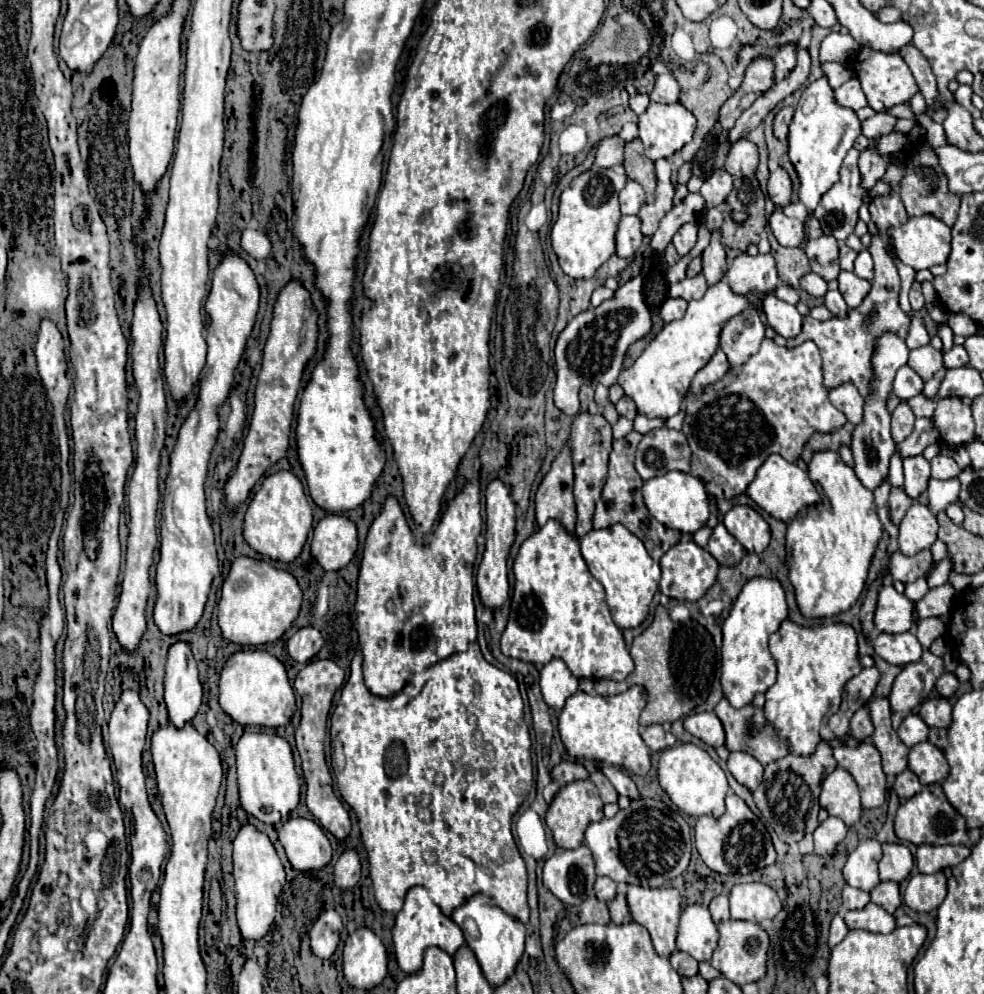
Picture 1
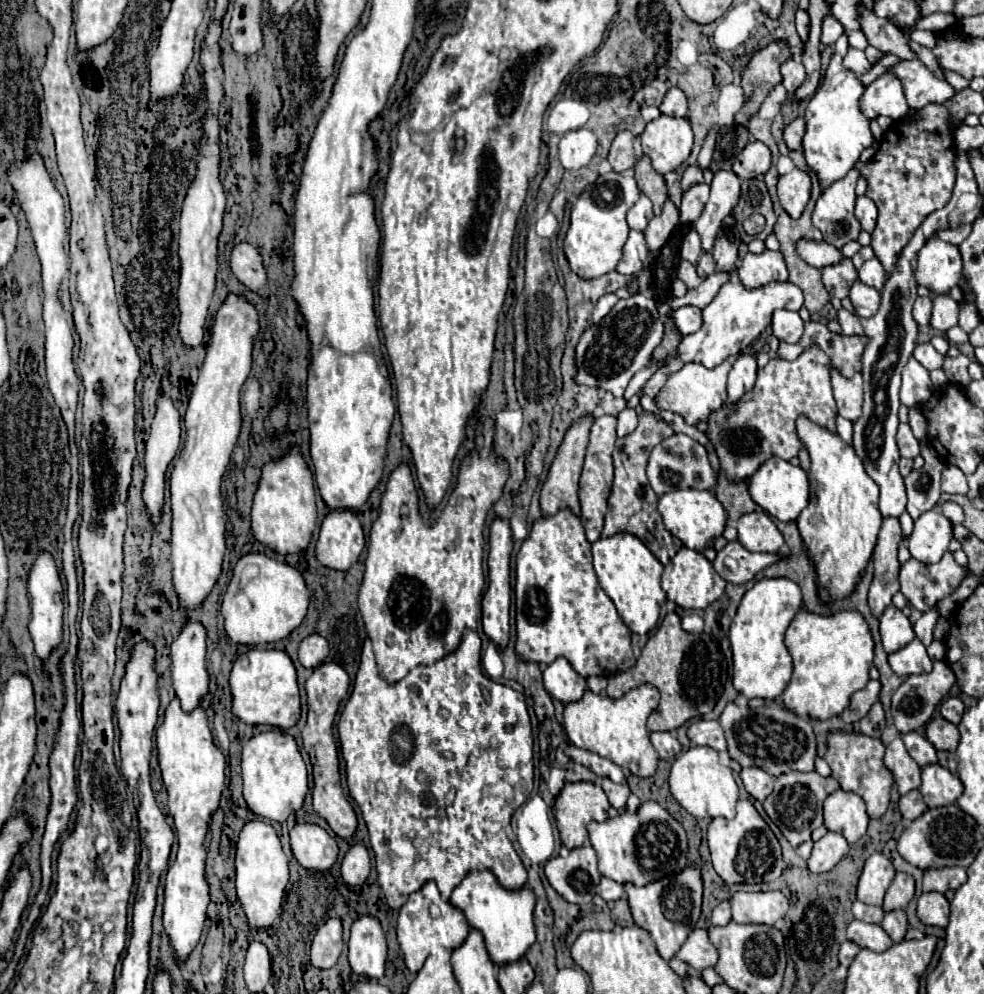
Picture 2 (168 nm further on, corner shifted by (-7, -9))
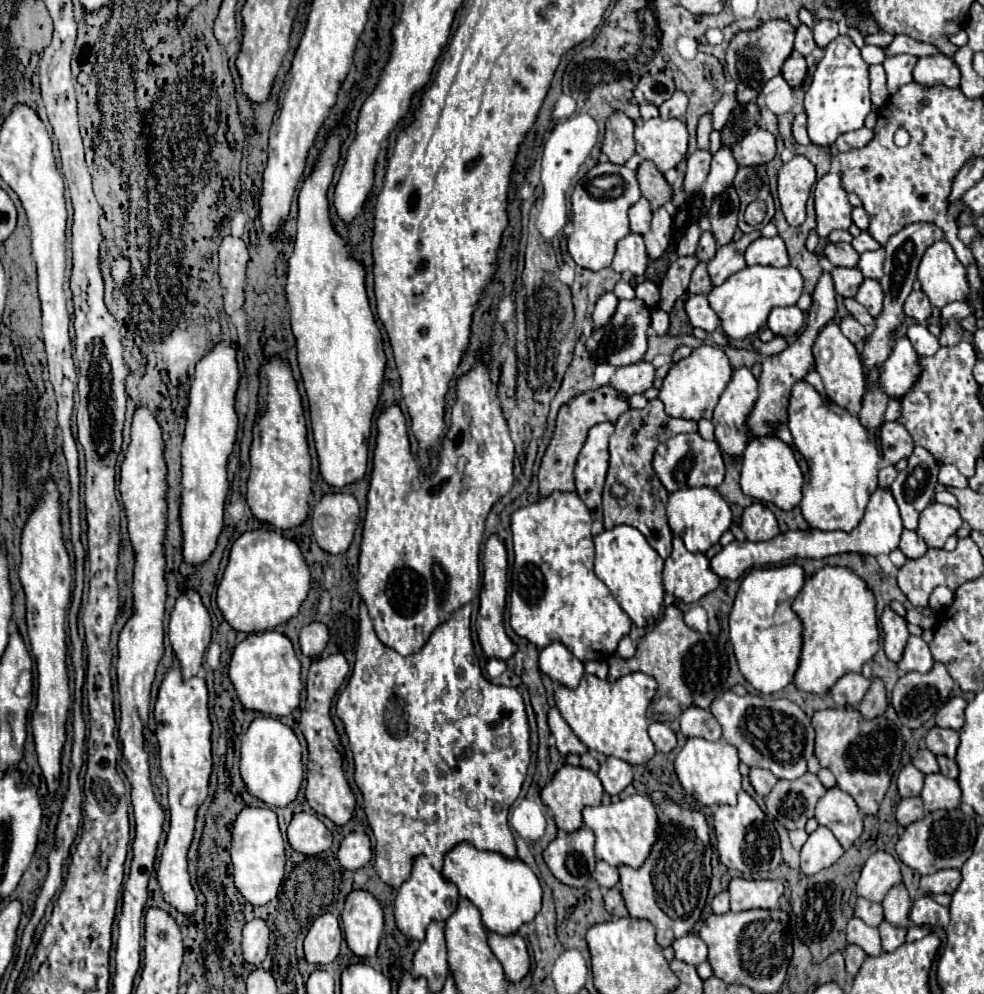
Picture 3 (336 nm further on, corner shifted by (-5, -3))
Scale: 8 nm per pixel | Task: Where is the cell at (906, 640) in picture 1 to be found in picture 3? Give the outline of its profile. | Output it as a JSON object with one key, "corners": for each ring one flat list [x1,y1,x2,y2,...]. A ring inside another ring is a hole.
{"corners":[[909,636,903,658,897,662,897,668,901,672,929,672,929,668,933,666,933,658,929,652,929,646,923,642,923,638,919,636]]}

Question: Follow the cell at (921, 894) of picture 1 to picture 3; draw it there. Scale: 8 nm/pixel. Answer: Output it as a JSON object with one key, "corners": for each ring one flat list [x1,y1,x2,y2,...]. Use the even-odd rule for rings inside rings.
{"corners":[[925,894,925,896,919,896,913,902,911,920,917,926,923,926,923,924,929,924,929,926,947,926,949,924,949,910,945,906,941,906,939,902,935,902,933,896]]}

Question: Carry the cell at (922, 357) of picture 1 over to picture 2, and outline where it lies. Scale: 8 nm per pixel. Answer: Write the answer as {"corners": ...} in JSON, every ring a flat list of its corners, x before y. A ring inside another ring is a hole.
{"corners":[[925,342,925,344,917,344,913,356,915,356,915,358,917,358,929,372,941,368,941,366,943,366,943,360,945,360,945,356,939,354,929,342]]}

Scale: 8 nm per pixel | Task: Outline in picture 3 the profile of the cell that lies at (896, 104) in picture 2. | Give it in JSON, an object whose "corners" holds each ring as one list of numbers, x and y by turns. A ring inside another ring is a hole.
{"corners":[[909,54,885,58,883,66,885,66,885,72,887,72,887,90,889,90,889,94,895,94,901,86,913,82,911,70,913,70,915,62,917,62,917,58,909,56]]}

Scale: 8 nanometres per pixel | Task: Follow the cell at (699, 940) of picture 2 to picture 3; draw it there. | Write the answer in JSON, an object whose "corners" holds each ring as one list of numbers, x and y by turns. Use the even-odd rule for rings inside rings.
{"corners":[[685,934,683,938,677,938,673,942,673,950,677,960,683,960,693,966,707,960,707,944,701,940,699,934]]}

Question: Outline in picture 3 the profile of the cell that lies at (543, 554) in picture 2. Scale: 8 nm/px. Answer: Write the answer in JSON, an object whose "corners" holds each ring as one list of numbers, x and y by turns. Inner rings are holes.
{"corners":[[553,492,541,498,539,504,519,508,511,520,513,532,513,578,511,578,511,608,509,624,517,636,529,640,537,648,545,648,551,642,561,642,581,662,609,660,623,636,629,634,631,620,621,610,609,588,593,572,593,536,591,514,583,500,575,492]]}

